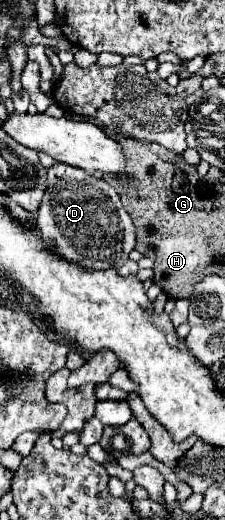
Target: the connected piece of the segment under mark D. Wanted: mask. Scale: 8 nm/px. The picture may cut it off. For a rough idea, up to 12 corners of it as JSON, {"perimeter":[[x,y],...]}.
{"perimeter":[[48,167],[40,235],[86,269],[118,269],[134,223],[100,177]]}

